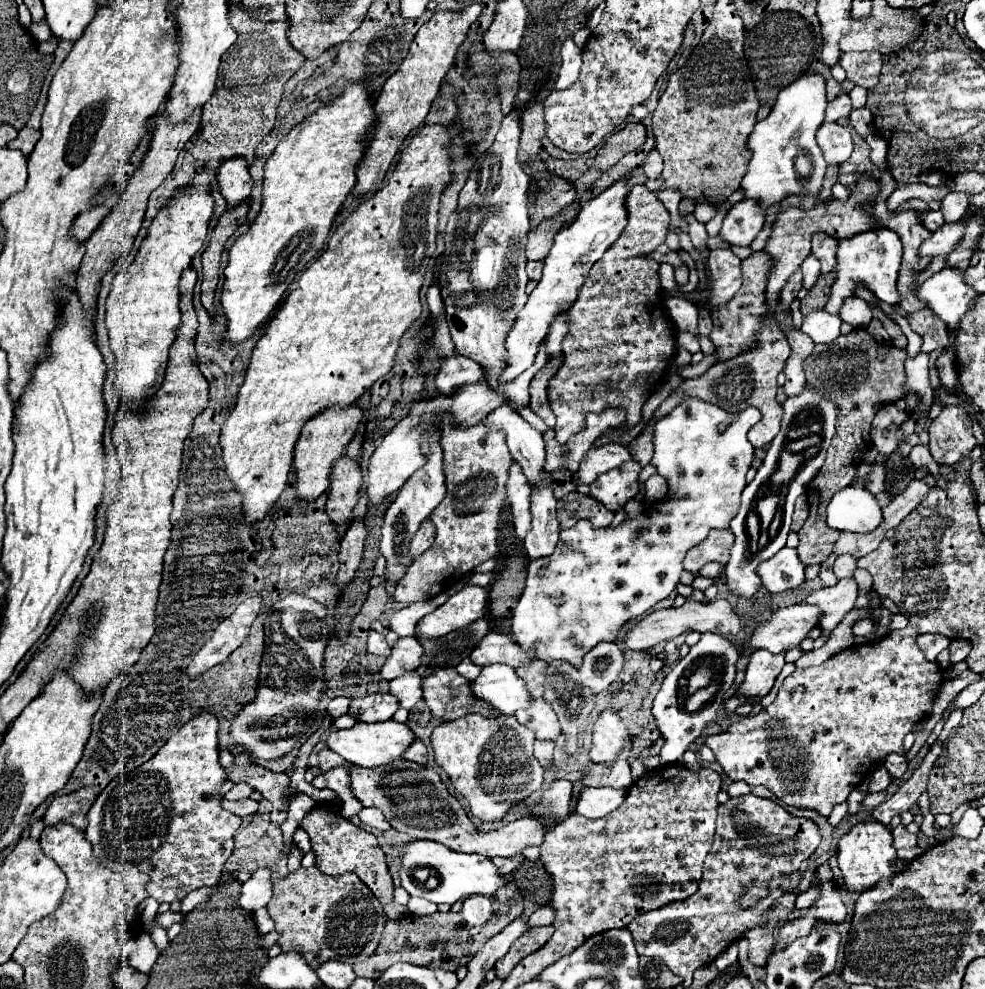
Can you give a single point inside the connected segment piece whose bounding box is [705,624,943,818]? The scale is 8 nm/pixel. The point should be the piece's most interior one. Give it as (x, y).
(829, 725)

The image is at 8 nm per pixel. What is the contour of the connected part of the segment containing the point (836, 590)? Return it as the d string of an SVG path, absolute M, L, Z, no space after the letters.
M843 578L835 586L821 588L805 600L807 604L819 604L819 608L823 608L823 620L819 626L825 636L829 636L843 616L855 608L857 594L857 582L853 578Z

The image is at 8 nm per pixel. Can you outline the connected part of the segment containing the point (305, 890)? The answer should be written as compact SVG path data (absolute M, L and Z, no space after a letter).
M315 866L309 870L299 868L287 878L275 880L267 910L275 920L275 930L281 934L277 942L281 950L301 954L313 970L327 960L347 964L367 960L375 952L387 922L379 900L355 874L333 878Z

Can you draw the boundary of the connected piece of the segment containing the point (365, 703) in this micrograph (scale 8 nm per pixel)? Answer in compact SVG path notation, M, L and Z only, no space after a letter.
M369 694L351 700L349 714L359 722L385 722L391 720L399 702L393 694Z

